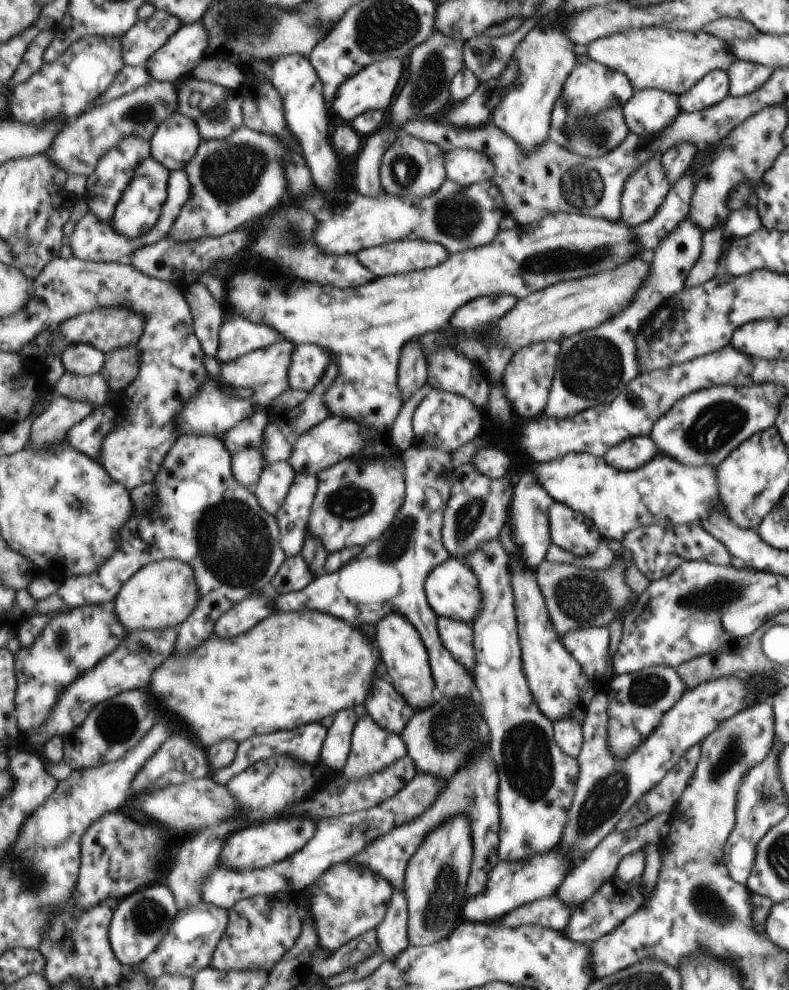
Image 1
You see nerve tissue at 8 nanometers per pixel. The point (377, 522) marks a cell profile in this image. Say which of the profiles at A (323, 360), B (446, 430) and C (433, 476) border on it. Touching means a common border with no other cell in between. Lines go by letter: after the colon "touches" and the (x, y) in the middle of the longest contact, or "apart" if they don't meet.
A: apart
B: apart
C: touches (398, 510)

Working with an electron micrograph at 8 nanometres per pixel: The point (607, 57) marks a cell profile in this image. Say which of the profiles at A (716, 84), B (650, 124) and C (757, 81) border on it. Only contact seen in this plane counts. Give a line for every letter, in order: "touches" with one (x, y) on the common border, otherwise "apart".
A: touches (698, 79)
B: touches (658, 90)
C: touches (728, 64)

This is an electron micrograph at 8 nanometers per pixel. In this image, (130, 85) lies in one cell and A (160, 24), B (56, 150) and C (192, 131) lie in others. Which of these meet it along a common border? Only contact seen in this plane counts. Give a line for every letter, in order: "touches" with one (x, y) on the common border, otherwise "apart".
A: touches (136, 66)
B: touches (124, 94)
C: apart

